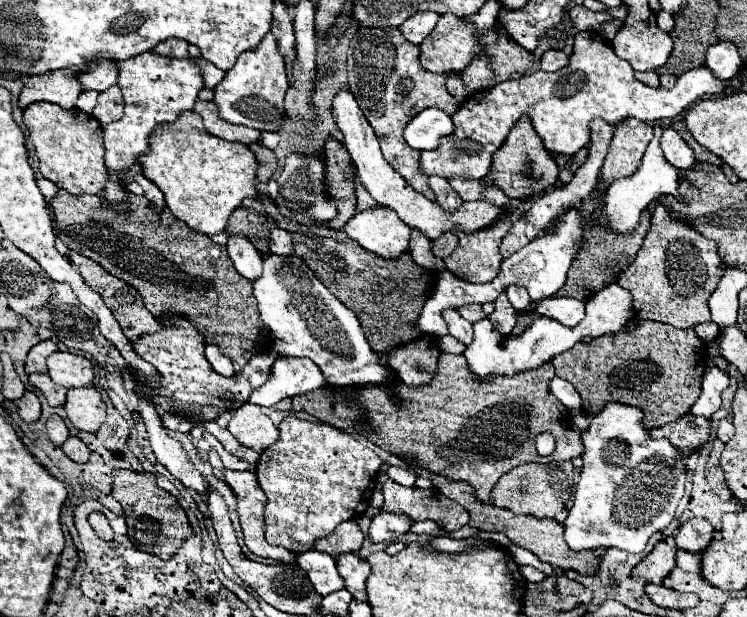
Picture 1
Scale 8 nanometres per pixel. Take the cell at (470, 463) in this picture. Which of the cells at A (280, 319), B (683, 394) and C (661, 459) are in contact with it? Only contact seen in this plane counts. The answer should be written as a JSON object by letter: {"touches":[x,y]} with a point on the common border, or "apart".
{"A":{"touches":[378,386]},"B":{"touches":[553,368]},"C":{"touches":[582,444]}}

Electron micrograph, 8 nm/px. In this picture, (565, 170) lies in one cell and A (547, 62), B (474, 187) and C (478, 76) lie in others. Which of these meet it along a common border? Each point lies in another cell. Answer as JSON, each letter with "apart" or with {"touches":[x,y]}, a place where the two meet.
{"A":"apart","B":"apart","C":"apart"}

